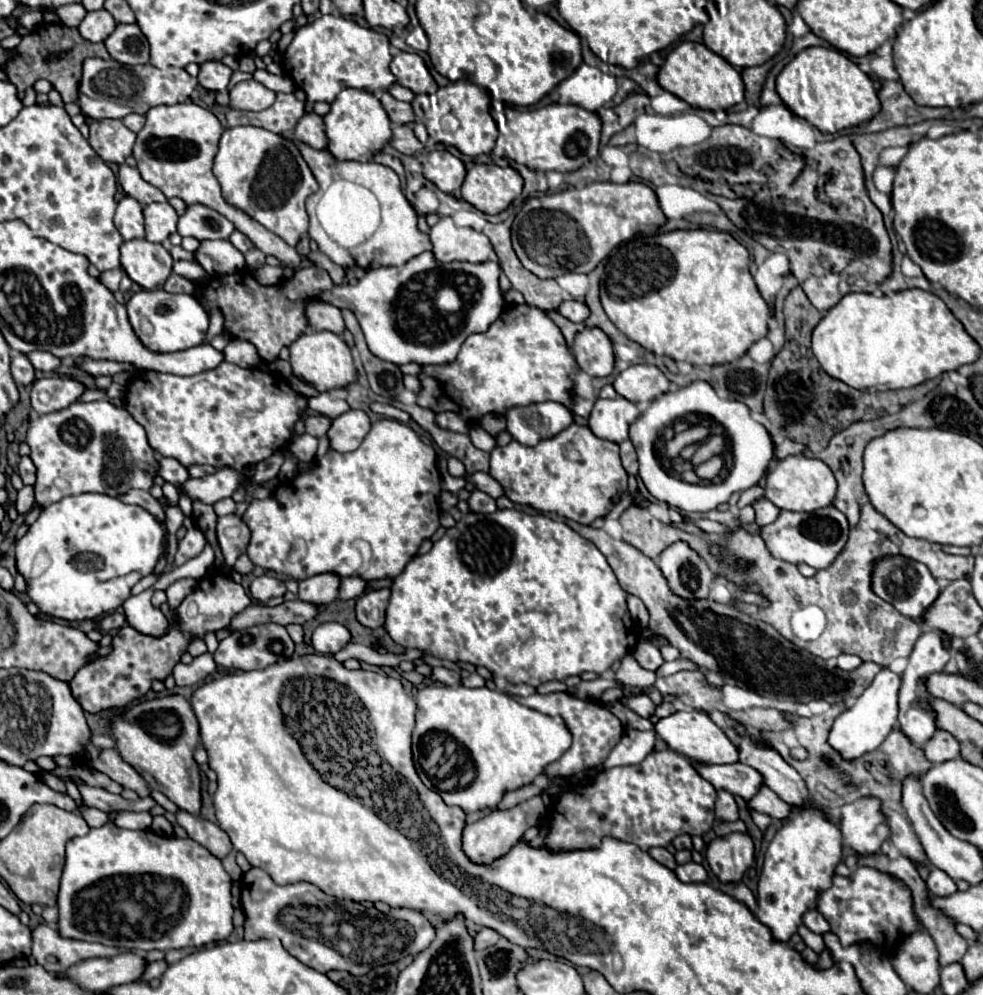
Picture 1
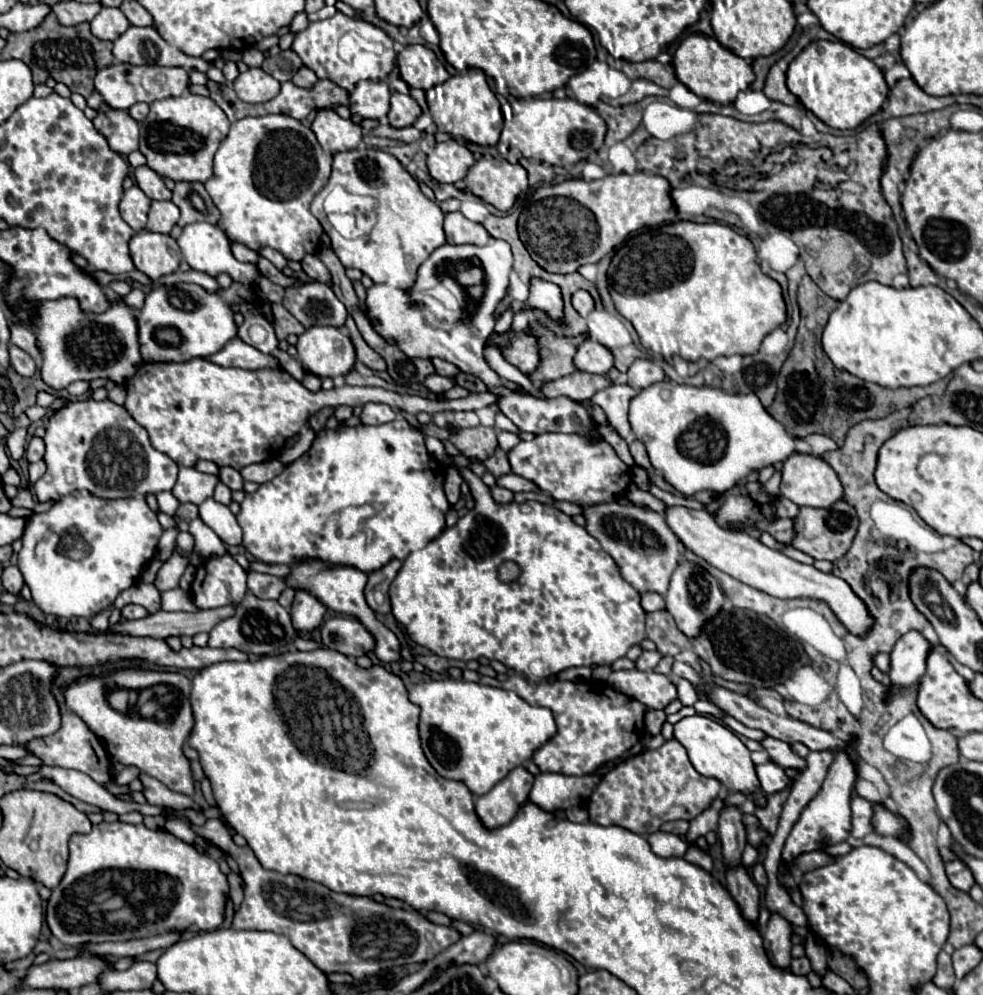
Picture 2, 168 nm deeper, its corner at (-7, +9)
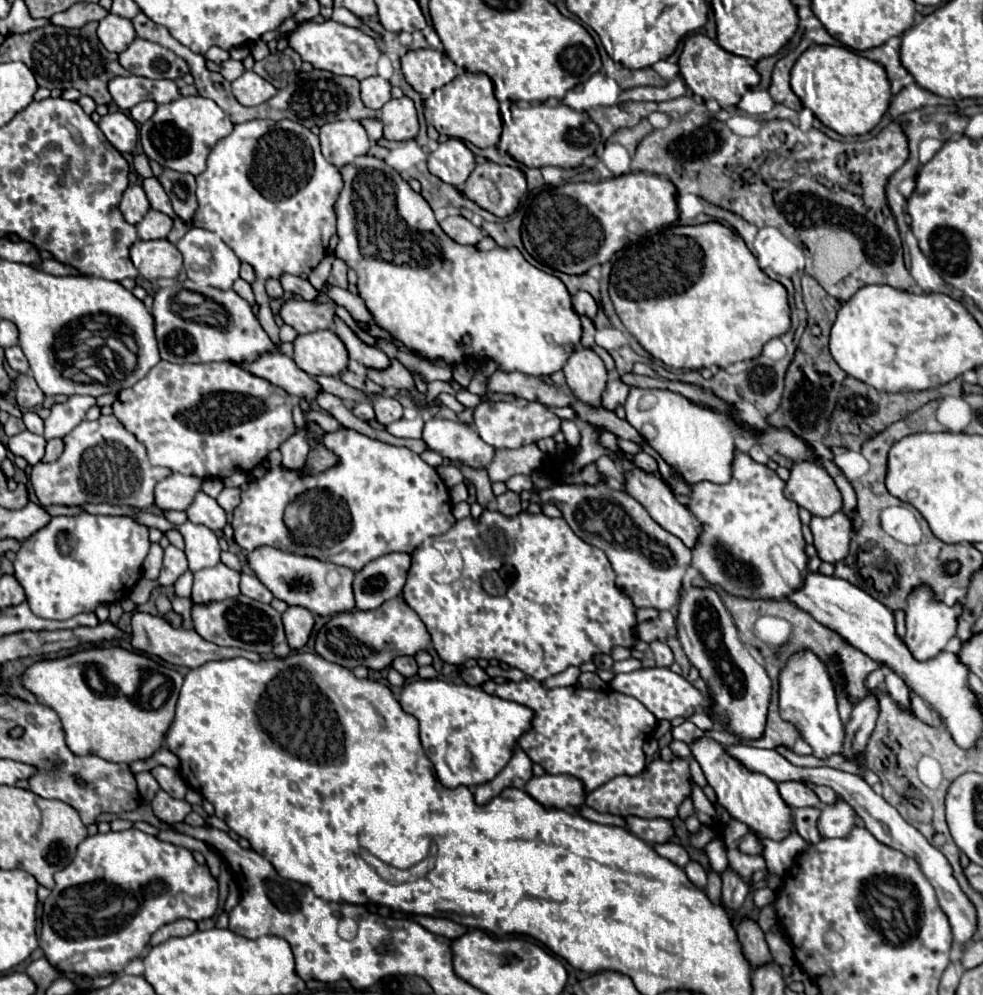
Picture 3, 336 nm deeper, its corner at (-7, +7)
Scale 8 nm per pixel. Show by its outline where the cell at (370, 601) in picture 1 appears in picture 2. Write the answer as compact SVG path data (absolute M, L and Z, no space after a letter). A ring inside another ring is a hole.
M398 559L388 561L382 569L376 569L372 573L368 573L368 583L364 587L364 597L366 603L372 611L376 613L390 613L392 605L390 605L390 583L394 581L394 577L398 575L402 563Z

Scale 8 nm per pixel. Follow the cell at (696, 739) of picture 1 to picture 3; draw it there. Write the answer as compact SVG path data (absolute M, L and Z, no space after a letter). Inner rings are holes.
M700 737L694 739L690 745L692 757L700 763L704 777L708 779L708 785L716 791L718 803L738 821L746 823L754 833L770 837L770 839L784 839L792 831L792 811L790 807L782 801L776 783L768 779L766 775L748 771L738 759L732 759L728 755L726 747L710 737Z

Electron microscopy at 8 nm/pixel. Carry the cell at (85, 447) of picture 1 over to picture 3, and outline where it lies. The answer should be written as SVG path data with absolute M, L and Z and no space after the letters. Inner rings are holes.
M100 415L96 421L84 419L64 437L64 451L54 463L32 467L30 483L40 505L110 503L148 509L154 505L156 483L170 473L170 469L150 463L146 447L114 415Z

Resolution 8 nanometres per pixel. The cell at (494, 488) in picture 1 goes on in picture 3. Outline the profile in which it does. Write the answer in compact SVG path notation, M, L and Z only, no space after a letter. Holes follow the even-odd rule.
M606 483L598 485L552 485L538 491L542 503L554 503L572 531L586 543L602 549L616 573L618 587L630 595L636 607L670 611L678 603L684 571L692 561L692 551L664 531L628 493L616 491Z

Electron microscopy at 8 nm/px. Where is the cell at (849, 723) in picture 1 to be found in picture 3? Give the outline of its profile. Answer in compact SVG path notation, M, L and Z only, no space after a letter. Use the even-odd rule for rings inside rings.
M918 587L908 597L906 607L906 645L912 651L914 659L932 659L932 655L938 655L946 649L946 643L956 635L956 621L962 613L962 603L956 603L954 607L948 607L944 603L936 603L932 599L932 593L928 587Z

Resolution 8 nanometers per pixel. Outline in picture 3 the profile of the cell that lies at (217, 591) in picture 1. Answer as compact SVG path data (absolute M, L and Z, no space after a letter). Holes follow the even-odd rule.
M218 563L216 567L208 567L208 569L200 569L194 573L194 587L192 587L192 603L216 603L216 601L224 601L230 597L238 597L240 595L240 573L226 567L224 563Z

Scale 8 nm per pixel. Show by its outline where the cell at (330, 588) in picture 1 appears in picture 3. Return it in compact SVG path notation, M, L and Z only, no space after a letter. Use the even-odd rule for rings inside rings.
M288 607L282 613L284 629L286 629L286 641L292 649L300 649L306 645L310 631L314 627L314 615L306 607Z

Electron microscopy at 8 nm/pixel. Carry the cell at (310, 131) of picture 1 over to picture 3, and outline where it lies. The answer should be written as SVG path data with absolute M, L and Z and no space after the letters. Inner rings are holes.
M334 121L320 127L322 155L336 167L352 163L370 147L364 127L358 121Z

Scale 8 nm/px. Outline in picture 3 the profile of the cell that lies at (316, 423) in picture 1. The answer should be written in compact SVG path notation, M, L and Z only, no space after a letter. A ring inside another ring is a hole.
M356 403L354 409L352 409L352 413L354 413L356 417L364 419L364 421L372 421L372 419L374 419L374 409L372 409L370 403Z

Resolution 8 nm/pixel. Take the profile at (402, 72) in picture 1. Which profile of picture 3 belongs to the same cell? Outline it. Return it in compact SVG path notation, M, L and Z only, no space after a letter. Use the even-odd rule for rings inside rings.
M434 49L408 51L401 58L401 67L410 87L424 97L456 77L456 65L446 57L446 53Z

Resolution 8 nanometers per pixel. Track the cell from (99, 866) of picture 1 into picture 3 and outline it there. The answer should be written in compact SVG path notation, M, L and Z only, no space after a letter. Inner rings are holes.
M138 829L108 831L86 837L78 847L72 863L54 875L56 887L44 901L40 947L46 959L62 969L76 971L86 977L122 973L122 969L140 957L150 941L150 935L176 919L202 921L218 911L218 881L210 875L206 865L196 863L192 853L184 847L160 841Z

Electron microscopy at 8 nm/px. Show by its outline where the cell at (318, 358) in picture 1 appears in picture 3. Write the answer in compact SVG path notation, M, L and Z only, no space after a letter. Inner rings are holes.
M330 329L298 335L294 341L294 363L312 377L340 375L348 367L348 349Z

